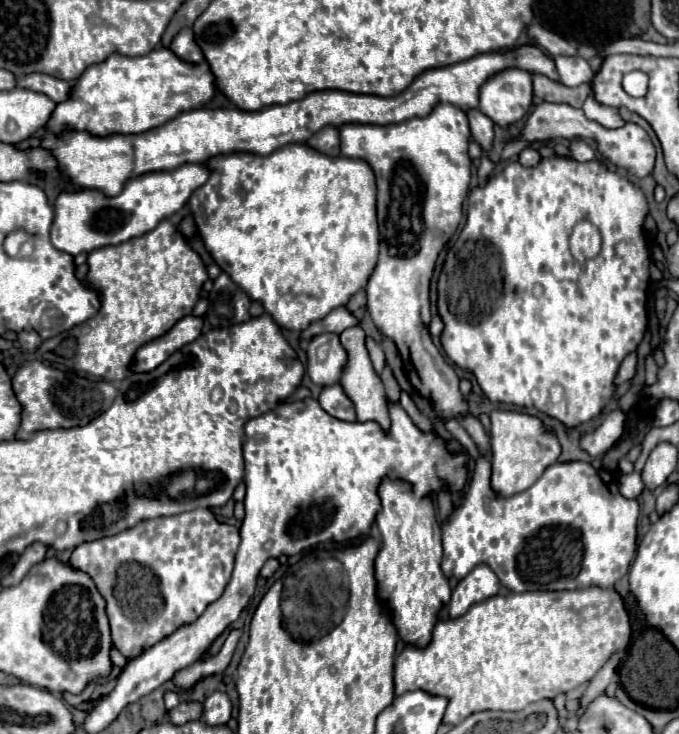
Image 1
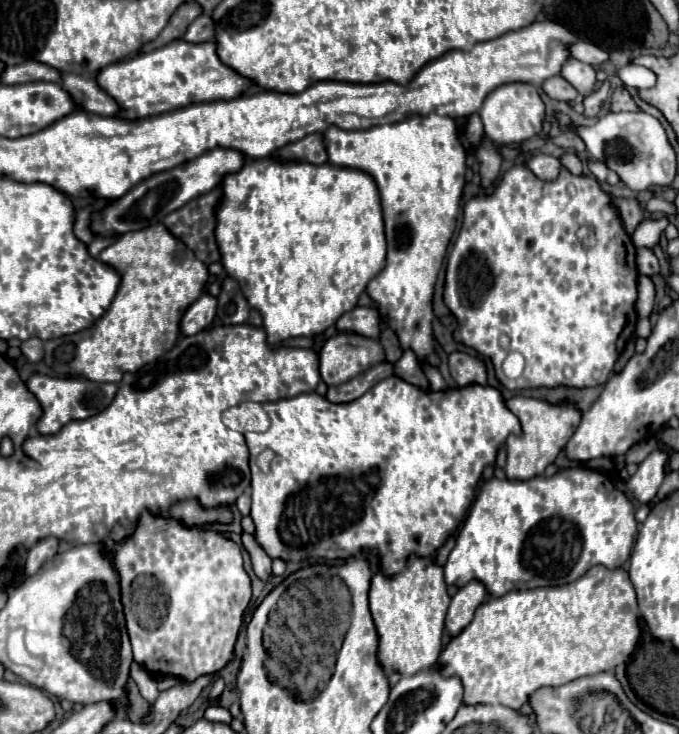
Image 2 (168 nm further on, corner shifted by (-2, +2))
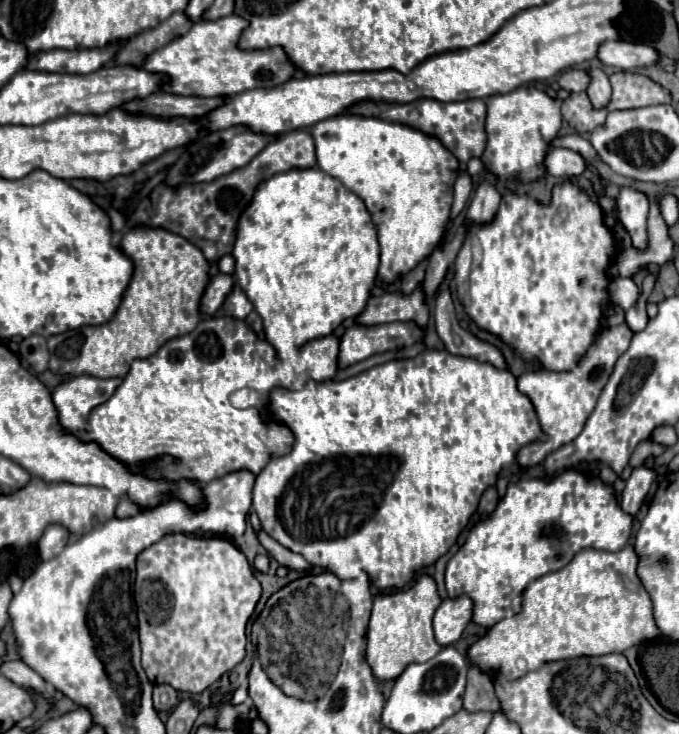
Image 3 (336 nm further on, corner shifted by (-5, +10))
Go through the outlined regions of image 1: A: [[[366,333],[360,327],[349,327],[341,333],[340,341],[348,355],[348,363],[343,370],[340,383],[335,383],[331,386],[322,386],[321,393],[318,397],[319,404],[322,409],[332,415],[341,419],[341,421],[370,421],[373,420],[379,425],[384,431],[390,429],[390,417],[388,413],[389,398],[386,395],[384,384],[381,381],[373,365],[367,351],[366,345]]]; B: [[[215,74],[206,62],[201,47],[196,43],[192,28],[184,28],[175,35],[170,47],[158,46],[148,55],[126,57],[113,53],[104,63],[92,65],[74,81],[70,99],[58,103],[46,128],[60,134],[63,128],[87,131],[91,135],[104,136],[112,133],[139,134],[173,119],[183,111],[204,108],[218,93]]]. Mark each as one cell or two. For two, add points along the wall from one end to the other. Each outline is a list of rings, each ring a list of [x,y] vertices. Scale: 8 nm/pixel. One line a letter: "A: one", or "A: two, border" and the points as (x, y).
A: two, border (340, 383), (344, 393), (354, 407), (356, 419)
B: two, border (168, 48), (179, 57), (190, 62), (204, 60)

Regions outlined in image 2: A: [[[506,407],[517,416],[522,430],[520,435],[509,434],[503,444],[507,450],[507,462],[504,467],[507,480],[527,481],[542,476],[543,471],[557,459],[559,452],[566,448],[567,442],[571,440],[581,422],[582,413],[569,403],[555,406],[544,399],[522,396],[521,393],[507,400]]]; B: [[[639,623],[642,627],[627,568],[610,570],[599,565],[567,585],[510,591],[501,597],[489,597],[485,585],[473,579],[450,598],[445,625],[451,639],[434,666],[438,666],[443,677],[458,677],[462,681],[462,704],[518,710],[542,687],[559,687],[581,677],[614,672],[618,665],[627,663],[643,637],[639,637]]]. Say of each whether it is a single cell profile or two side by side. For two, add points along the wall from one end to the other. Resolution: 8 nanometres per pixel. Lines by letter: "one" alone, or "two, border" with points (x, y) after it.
A: one
B: two, border (489, 597), (474, 611), (472, 619), (456, 634), (451, 636)

